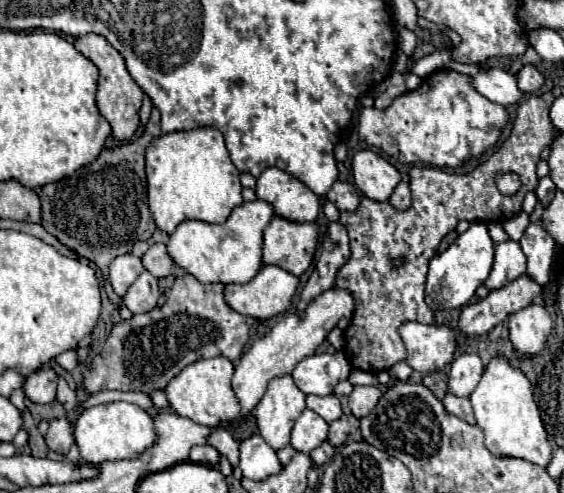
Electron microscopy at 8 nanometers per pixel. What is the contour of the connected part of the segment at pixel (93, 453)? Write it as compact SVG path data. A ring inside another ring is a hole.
M109 403L89 407L81 413L75 423L75 443L83 461L99 463L99 461L115 461L115 459L131 459L139 451L147 449L155 441L153 419L149 413L133 403Z

